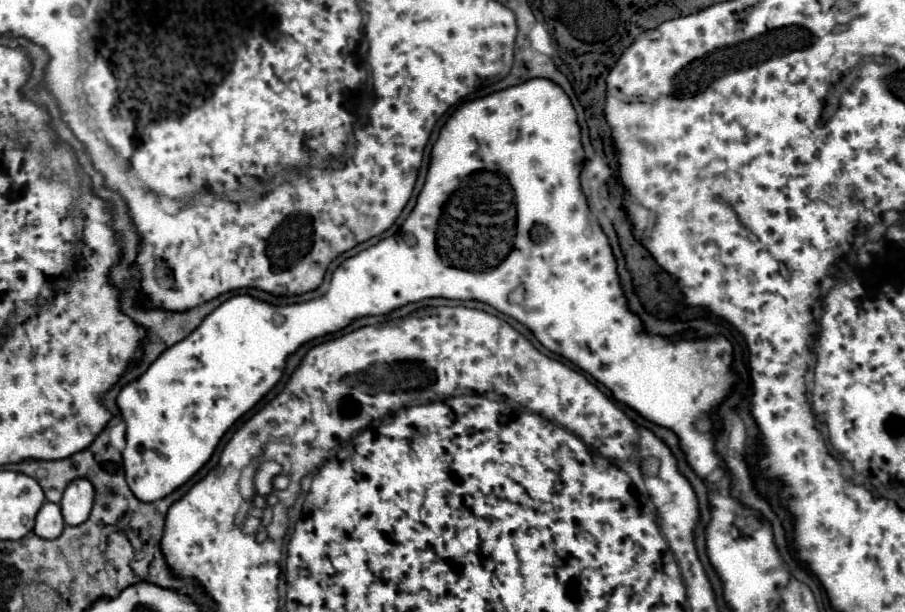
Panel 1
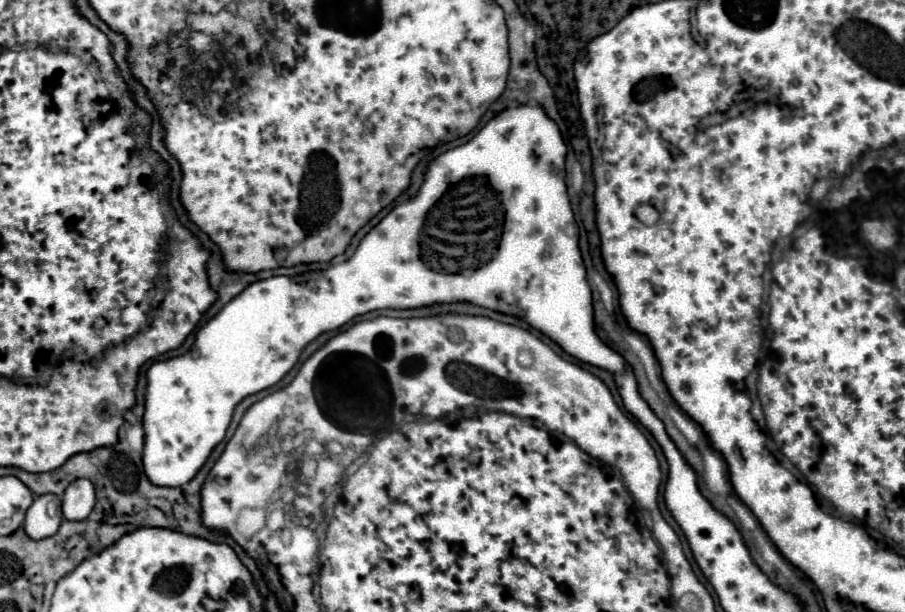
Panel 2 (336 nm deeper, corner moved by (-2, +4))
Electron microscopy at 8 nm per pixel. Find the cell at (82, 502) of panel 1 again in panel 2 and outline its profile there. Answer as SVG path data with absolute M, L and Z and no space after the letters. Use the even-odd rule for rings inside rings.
M74 480L62 496L62 514L66 520L84 520L94 508L94 486L90 480Z

